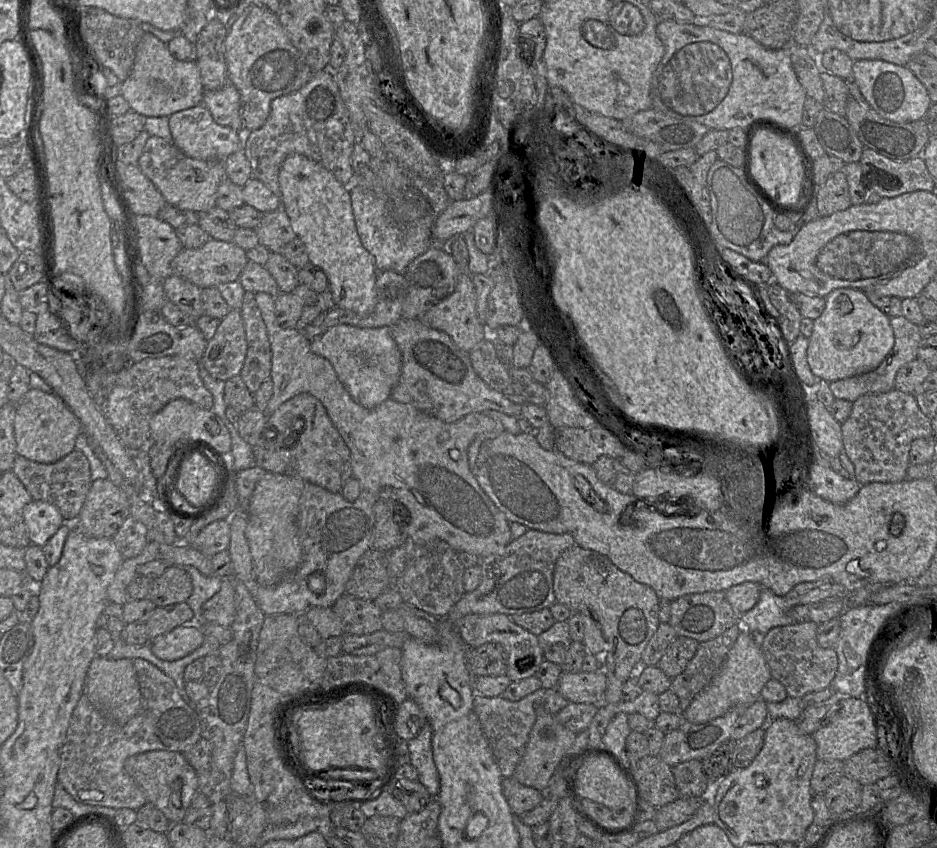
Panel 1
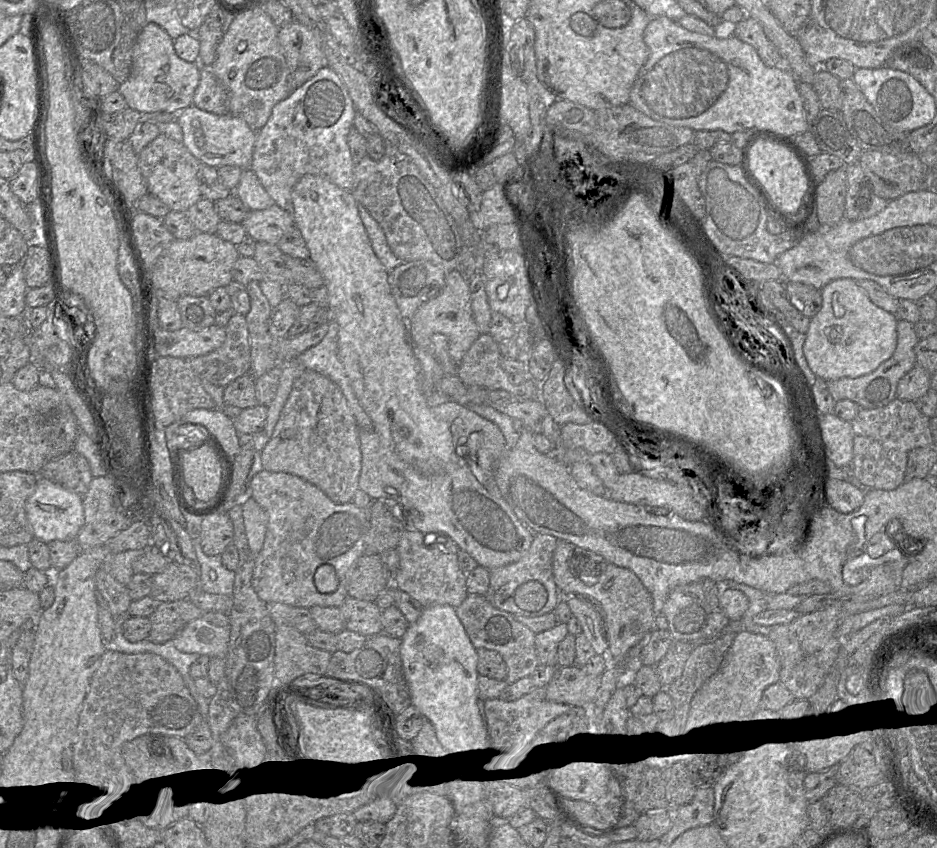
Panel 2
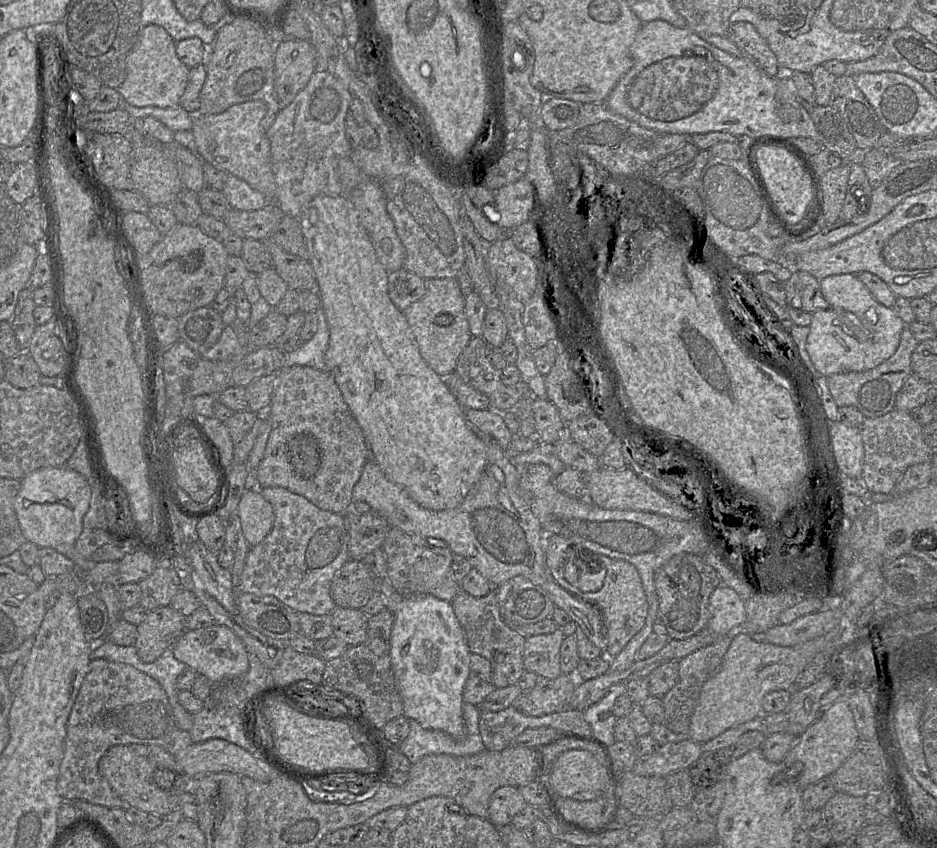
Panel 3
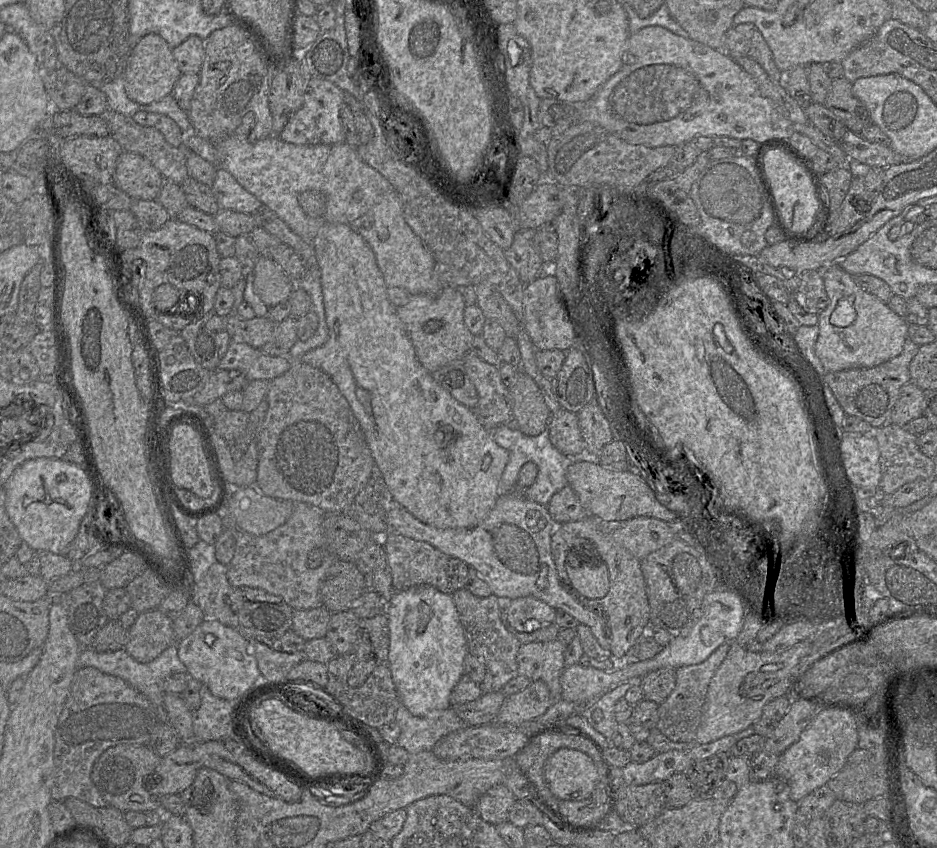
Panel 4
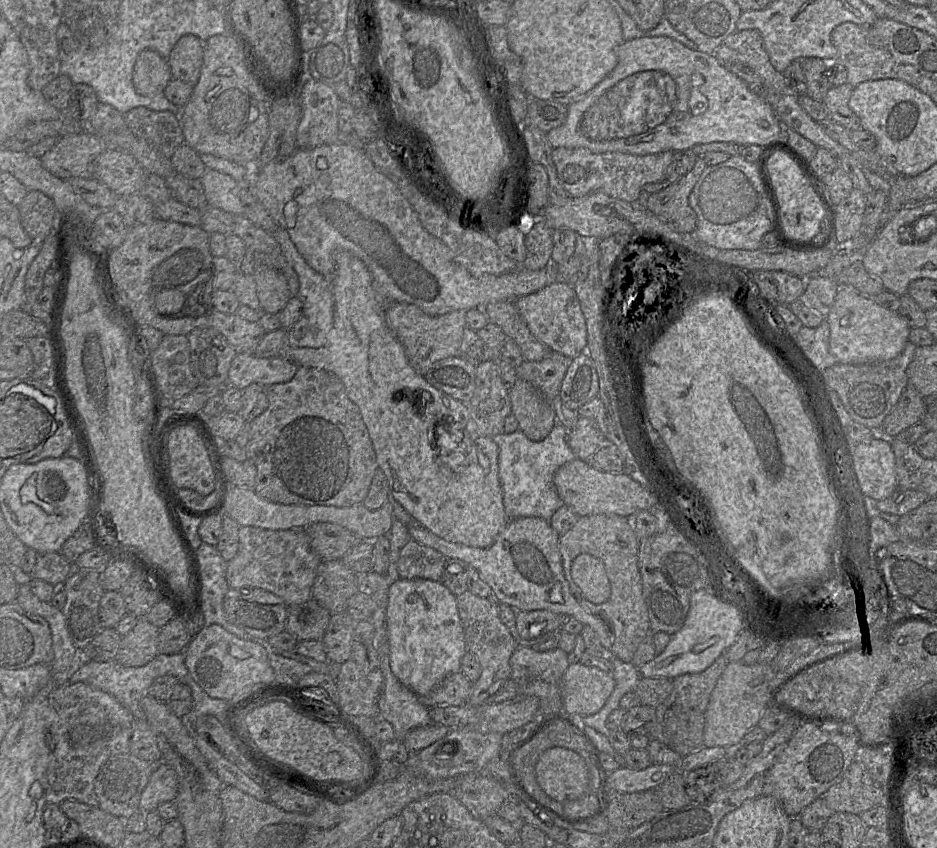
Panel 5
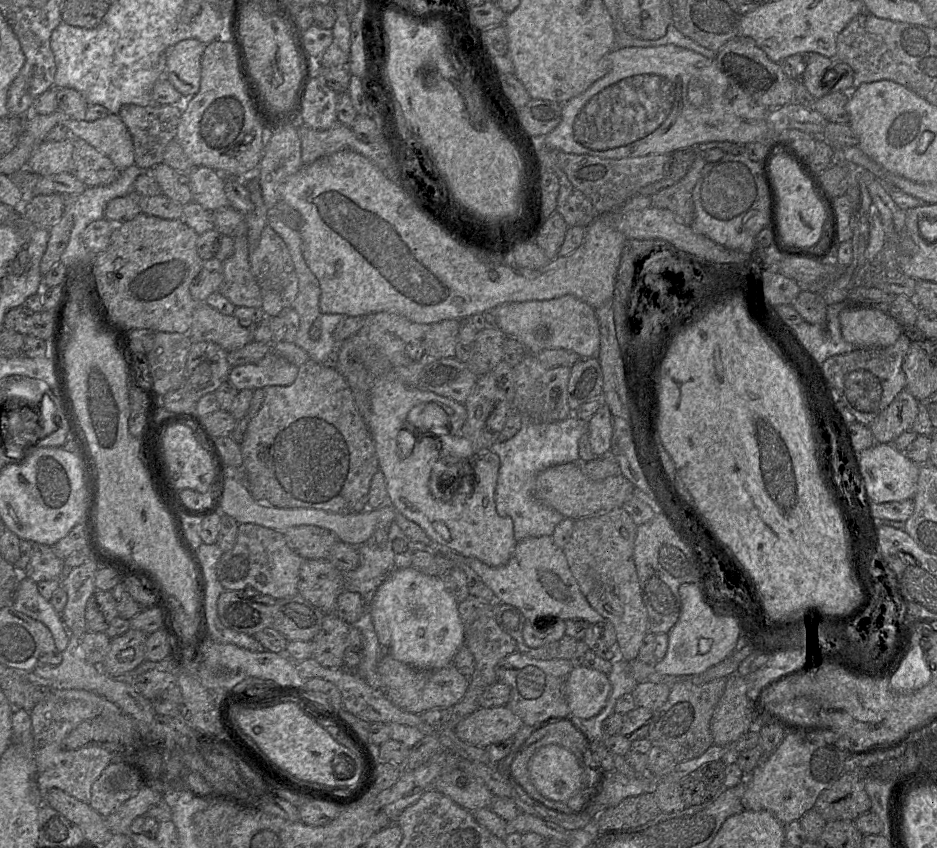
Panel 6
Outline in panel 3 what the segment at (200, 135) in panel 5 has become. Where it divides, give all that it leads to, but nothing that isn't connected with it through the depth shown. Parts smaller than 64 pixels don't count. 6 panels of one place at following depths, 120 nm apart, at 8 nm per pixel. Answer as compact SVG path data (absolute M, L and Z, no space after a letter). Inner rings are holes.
M234 18L223 26L208 47L207 76L200 92L200 110L197 113L220 114L233 105L261 100L266 103L267 113L260 125L268 130L280 111L274 85L275 46L279 41L274 33L267 33L249 19Z

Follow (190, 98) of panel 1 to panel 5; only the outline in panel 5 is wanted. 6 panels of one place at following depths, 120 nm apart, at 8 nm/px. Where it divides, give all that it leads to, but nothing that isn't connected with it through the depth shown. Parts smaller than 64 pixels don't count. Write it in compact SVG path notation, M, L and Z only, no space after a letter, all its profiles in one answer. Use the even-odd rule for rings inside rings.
M145 49L138 55L133 68L133 86L137 94L153 96L164 92L172 79L167 59L152 49Z

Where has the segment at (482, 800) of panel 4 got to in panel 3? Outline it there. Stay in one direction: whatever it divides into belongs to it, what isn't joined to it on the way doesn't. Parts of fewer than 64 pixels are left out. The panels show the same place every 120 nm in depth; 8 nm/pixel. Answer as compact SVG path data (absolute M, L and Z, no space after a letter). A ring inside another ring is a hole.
M504 786L491 796L487 819L497 828L511 827L513 818L528 805L519 788Z

